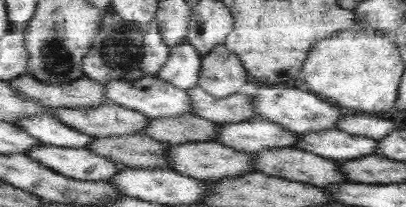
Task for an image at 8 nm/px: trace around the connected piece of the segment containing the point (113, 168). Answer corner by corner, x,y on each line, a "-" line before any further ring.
42,143
27,153
25,156
41,162
43,166
80,181
111,180
122,168
109,158
98,156
85,148
65,148

